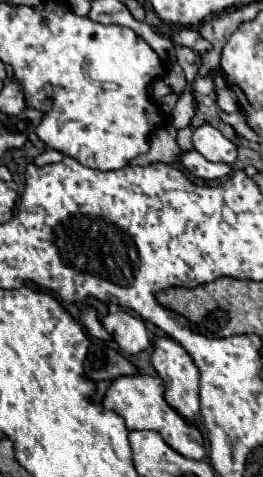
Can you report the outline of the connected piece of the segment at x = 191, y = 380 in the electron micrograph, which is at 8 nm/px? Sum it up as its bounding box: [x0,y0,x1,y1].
[151,337,199,423]

